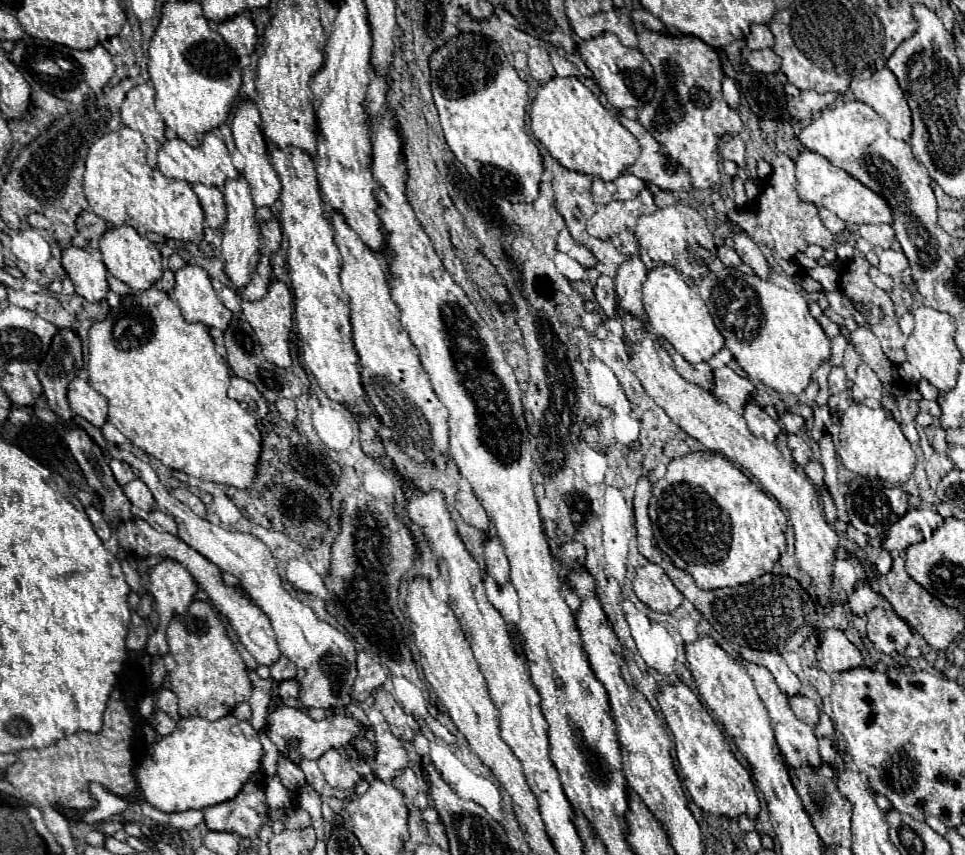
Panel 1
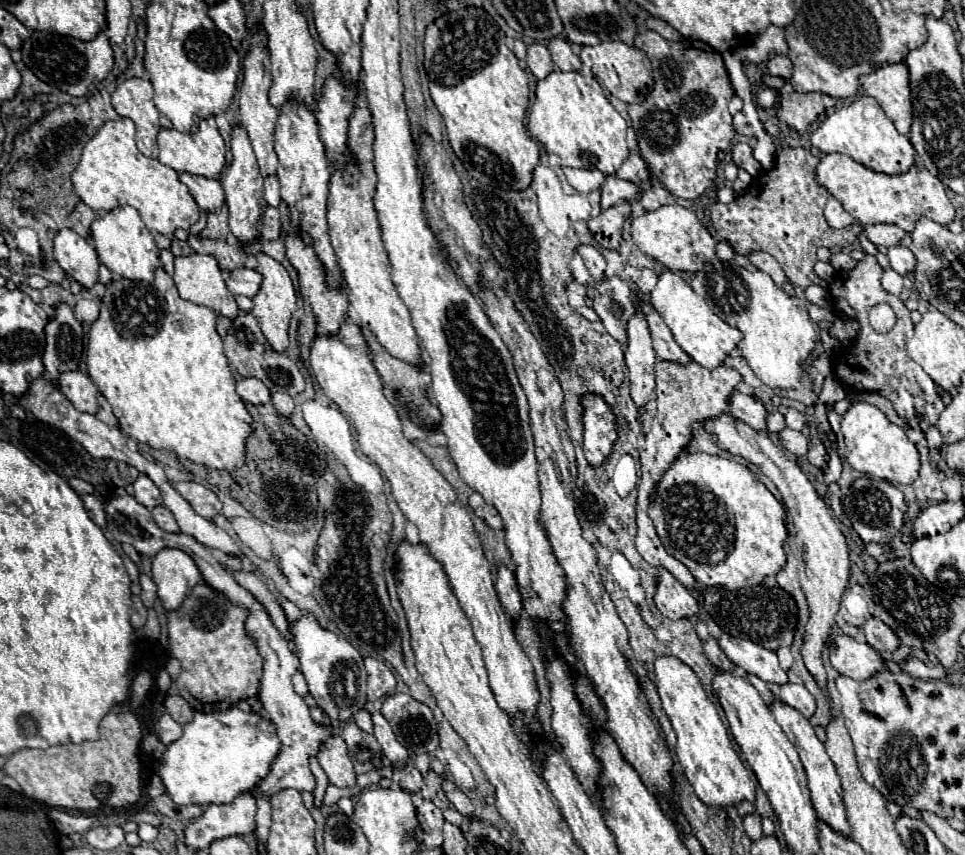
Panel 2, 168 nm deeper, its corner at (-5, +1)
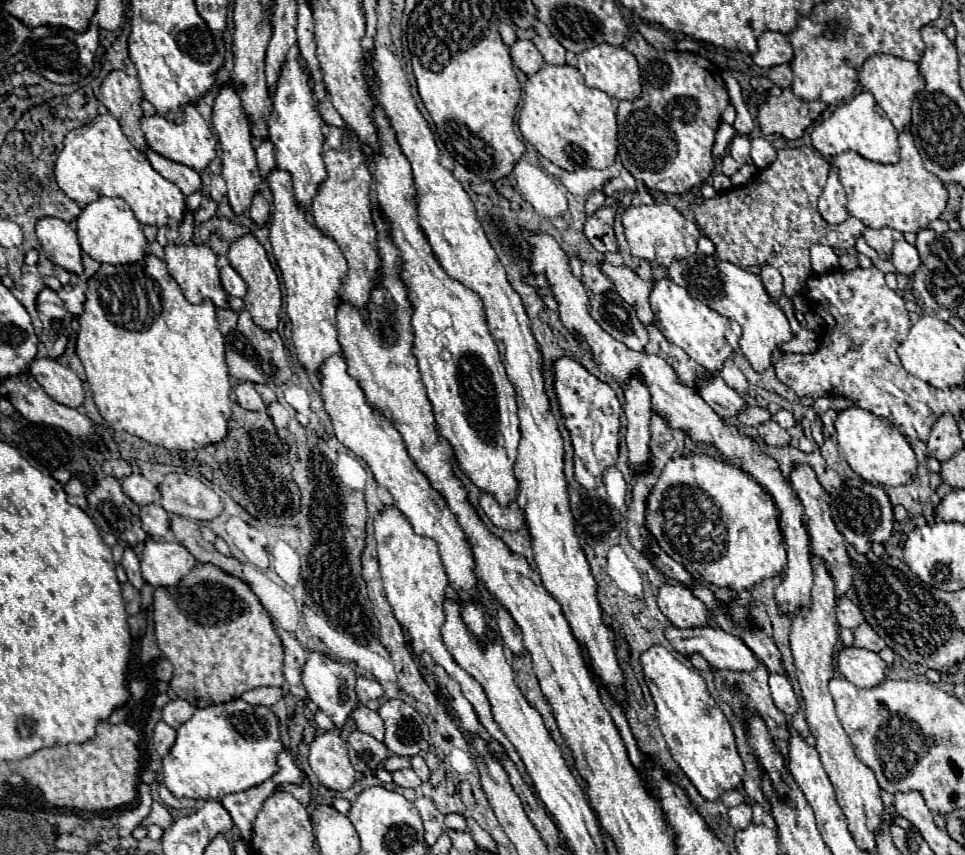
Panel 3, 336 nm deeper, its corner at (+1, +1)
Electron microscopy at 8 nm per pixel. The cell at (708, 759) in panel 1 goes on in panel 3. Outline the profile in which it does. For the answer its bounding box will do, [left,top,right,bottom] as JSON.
[640,645,746,801]

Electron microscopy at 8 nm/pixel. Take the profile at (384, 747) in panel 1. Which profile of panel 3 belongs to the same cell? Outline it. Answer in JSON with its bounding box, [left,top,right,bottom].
[354,705,384,741]

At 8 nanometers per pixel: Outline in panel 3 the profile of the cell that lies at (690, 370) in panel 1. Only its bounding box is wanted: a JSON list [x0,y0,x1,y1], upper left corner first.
[600,263,654,325]

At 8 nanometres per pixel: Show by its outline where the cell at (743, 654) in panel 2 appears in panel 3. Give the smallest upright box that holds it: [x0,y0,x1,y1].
[666,625,760,671]

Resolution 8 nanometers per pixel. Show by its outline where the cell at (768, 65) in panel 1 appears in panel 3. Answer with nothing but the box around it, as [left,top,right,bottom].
[768,63,792,89]

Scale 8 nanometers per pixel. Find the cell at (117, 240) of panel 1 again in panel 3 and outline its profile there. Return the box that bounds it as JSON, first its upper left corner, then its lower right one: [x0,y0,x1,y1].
[76,199,146,265]

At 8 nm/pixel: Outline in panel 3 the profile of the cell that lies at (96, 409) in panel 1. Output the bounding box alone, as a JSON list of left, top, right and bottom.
[30,357,84,409]

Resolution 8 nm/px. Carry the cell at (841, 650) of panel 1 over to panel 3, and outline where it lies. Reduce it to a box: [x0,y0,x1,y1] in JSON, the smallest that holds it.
[836,647,886,687]

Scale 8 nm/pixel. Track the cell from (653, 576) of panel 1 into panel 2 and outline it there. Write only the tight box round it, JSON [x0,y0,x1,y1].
[654,569,698,619]

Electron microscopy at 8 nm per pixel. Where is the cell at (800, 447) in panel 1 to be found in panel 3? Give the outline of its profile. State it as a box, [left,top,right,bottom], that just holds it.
[758,421,792,447]

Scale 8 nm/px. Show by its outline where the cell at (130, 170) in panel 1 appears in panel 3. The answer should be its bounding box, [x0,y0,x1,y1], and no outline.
[56,115,186,227]

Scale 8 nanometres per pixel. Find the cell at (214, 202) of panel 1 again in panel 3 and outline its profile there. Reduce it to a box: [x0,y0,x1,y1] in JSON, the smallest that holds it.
[146,151,202,197]

